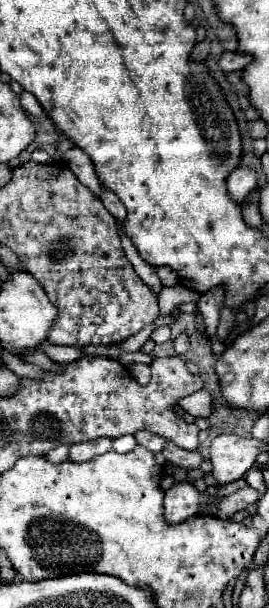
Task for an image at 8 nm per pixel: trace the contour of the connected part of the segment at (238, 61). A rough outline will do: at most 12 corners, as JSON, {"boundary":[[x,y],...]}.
{"boundary":[[223,53],[219,67],[227,71],[241,71],[249,63],[247,55]]}

